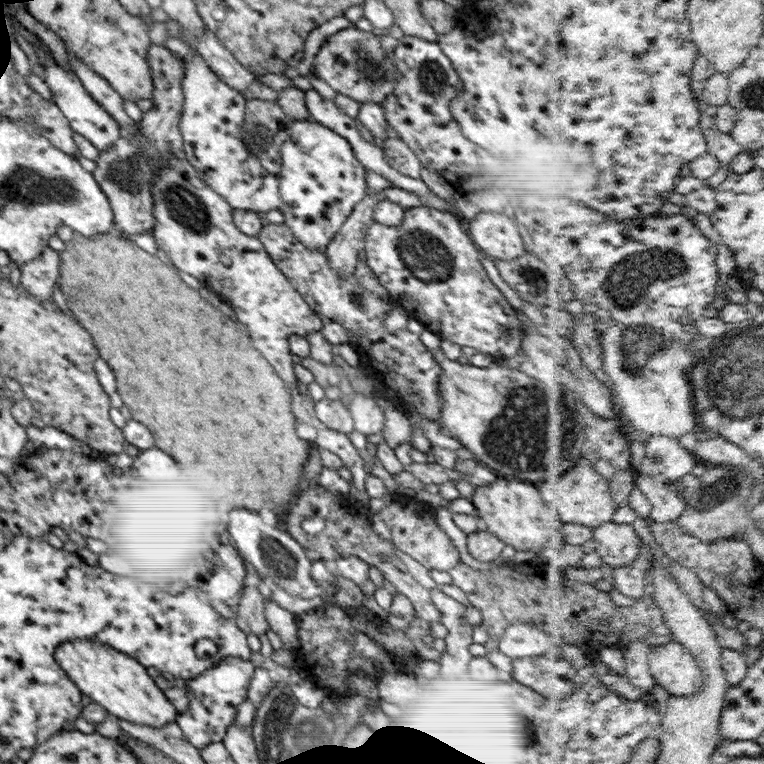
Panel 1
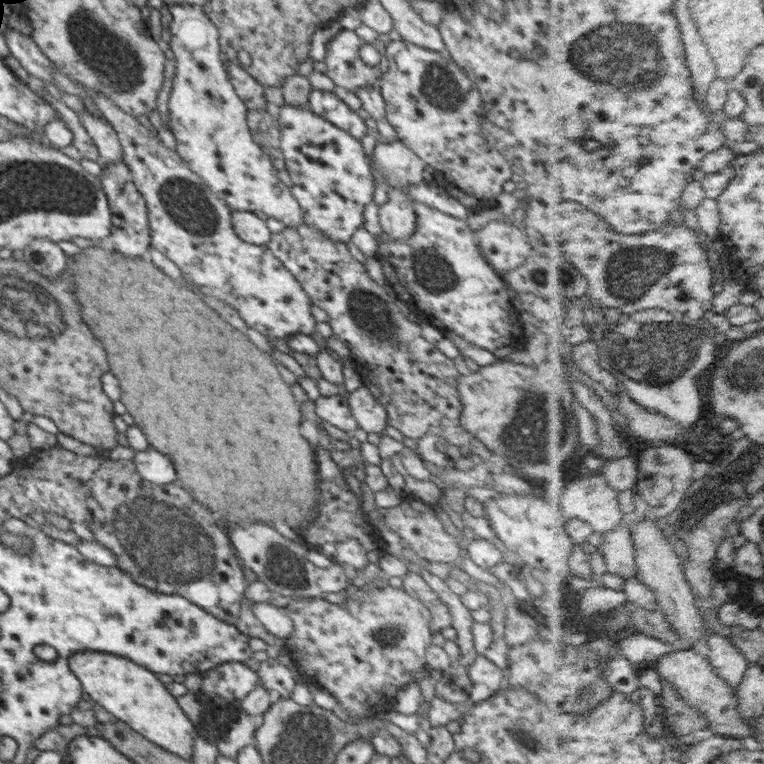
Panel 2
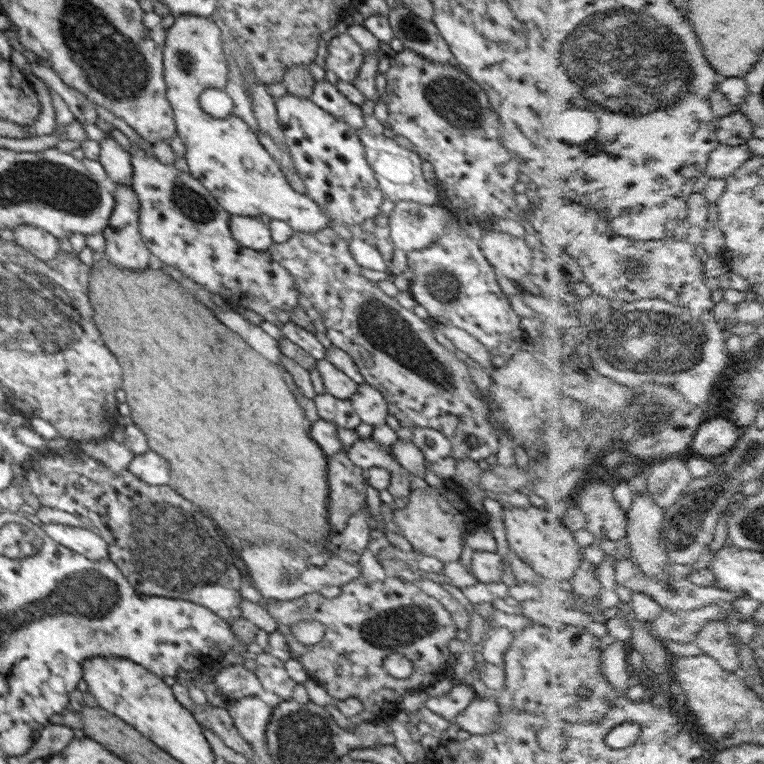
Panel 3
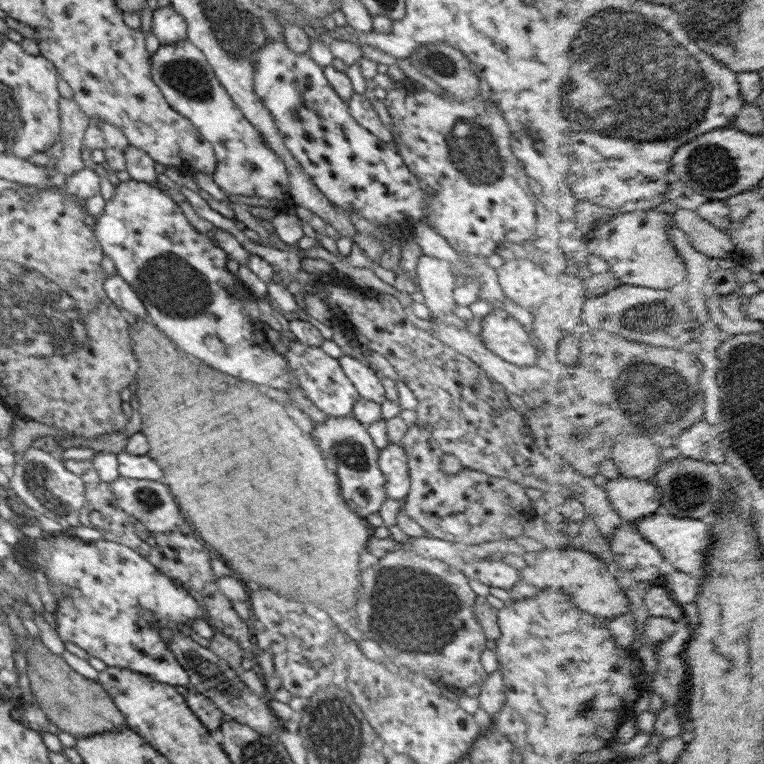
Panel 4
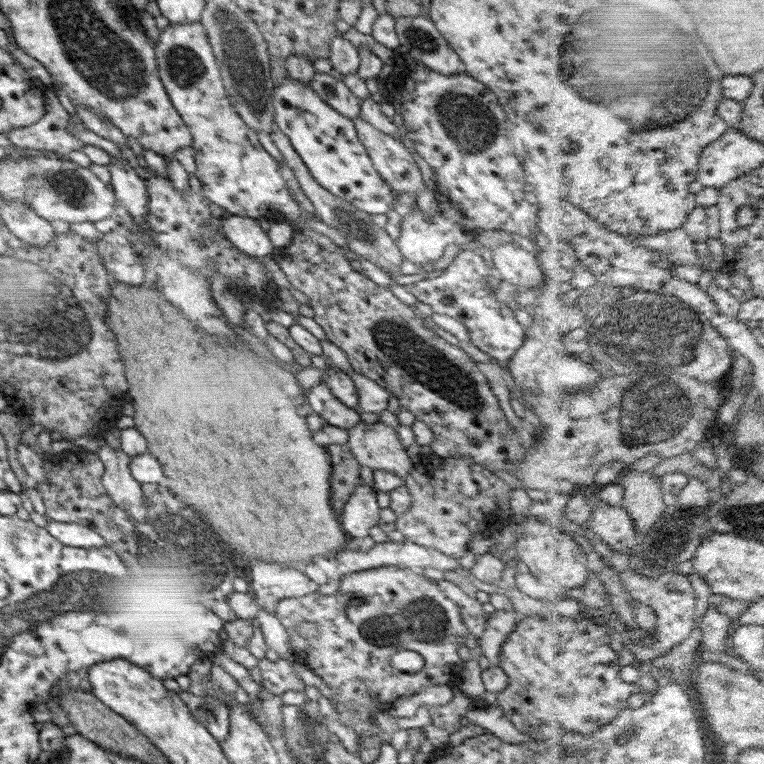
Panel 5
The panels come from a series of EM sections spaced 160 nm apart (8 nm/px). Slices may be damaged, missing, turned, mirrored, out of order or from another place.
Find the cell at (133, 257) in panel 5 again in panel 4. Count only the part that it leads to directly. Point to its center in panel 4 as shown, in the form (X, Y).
(116, 289)

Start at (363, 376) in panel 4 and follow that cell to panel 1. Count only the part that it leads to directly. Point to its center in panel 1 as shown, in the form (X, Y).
(368, 417)

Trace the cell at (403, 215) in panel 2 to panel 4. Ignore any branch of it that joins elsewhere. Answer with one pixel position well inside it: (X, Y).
(436, 282)

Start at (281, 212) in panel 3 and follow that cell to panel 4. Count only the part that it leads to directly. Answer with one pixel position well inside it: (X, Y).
(246, 166)

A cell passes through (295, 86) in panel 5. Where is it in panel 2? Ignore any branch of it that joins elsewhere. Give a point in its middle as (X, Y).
(333, 182)

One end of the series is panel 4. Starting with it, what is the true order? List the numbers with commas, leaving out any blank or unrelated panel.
4, 5, 3, 2, 1

